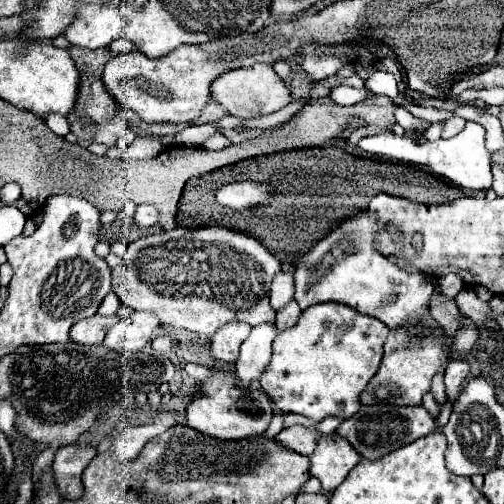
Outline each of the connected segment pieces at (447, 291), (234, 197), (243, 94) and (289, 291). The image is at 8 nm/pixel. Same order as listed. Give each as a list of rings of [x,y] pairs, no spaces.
[[[445,274],[437,280],[439,294],[445,294],[445,300],[455,300],[455,296],[463,290],[463,280],[457,274]]]
[[[233,182],[217,190],[217,202],[237,210],[267,202],[269,196],[271,196],[271,188],[261,182]]]
[[[253,64],[249,68],[235,68],[225,74],[221,74],[211,84],[211,98],[221,104],[229,114],[239,118],[257,118],[271,112],[281,110],[291,102],[289,88],[285,82],[277,76],[277,72],[269,64]]]
[[[277,274],[271,286],[271,306],[285,306],[293,298],[293,276],[291,274]]]

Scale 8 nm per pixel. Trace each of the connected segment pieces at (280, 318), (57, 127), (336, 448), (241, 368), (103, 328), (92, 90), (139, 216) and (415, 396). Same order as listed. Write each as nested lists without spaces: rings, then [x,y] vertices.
[[[291,300],[285,308],[281,308],[281,310],[277,312],[277,322],[275,322],[275,326],[277,326],[279,330],[291,328],[291,326],[297,322],[299,314],[301,314],[301,308],[297,306],[297,302],[295,302],[295,300]]]
[[[49,114],[45,118],[45,124],[57,134],[57,136],[65,136],[69,132],[69,122],[63,114]]]
[[[337,434],[321,436],[311,454],[311,476],[321,480],[325,492],[333,492],[359,460],[361,456],[345,438]]]
[[[269,324],[253,326],[249,338],[241,344],[241,354],[235,364],[237,378],[245,382],[259,380],[272,356],[272,343],[277,328]]]
[[[95,314],[91,318],[85,318],[85,320],[79,320],[71,326],[71,340],[77,342],[77,344],[101,344],[103,342],[103,336],[109,328],[115,326],[119,318],[117,316],[101,316],[101,314]]]
[[[69,46],[67,52],[79,70],[79,90],[77,90],[75,112],[89,124],[99,124],[115,116],[117,104],[113,102],[113,98],[109,98],[101,82],[103,66],[113,56],[111,50],[109,48],[89,50],[83,46]]]
[[[149,204],[137,206],[137,212],[134,214],[134,220],[139,226],[151,227],[157,224],[157,210]]]
[[[391,330],[385,342],[385,356],[377,374],[369,380],[365,392],[361,392],[359,402],[369,404],[421,404],[423,394],[431,388],[431,378],[447,360],[443,352],[445,336],[433,334],[433,338],[415,338],[407,330]]]

